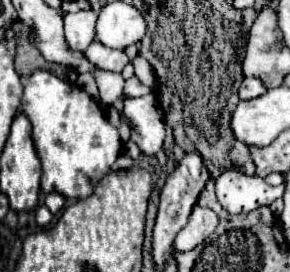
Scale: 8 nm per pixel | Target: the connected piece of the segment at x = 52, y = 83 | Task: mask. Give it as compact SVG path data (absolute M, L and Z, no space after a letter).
M36 71L26 79L24 85L24 97L22 97L22 111L28 115L32 123L32 133L34 133L34 143L38 149L38 157L42 161L42 191L58 191L68 199L86 199L94 191L94 183L100 181L112 167L112 163L118 159L122 153L122 141L118 135L118 129L112 127L106 121L104 109L88 95L84 93L78 85L66 83L58 79L56 75L48 71Z

